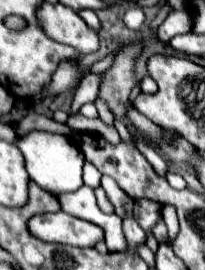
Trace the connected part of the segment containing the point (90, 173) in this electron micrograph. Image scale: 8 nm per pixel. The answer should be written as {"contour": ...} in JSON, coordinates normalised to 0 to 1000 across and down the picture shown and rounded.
{"contour":[[[420,593],[420,607],[410,607],[410,681],[429,681],[439,696],[468,696],[488,681],[488,659],[498,659],[498,644],[478,637],[478,622],[449,600]]]}

